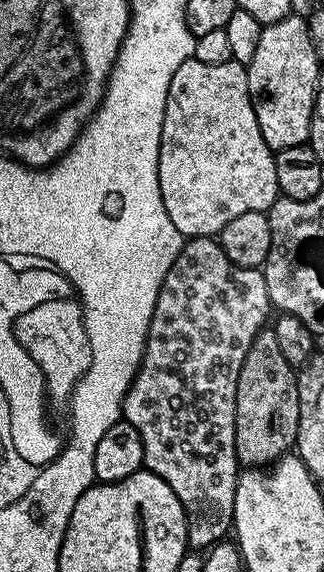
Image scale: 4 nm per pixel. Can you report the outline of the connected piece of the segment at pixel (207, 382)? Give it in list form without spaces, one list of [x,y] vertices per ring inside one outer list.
[[[213,238],[188,239],[175,264],[171,264],[163,288],[159,288],[159,300],[145,341],[145,354],[125,393],[123,418],[133,425],[143,440],[144,469],[157,474],[169,485],[171,492],[179,496],[179,504],[185,509],[189,546],[197,552],[216,546],[233,529],[239,473],[235,452],[237,381],[255,336],[266,325],[269,310],[267,280],[260,269],[243,268],[227,260],[220,241]]]

